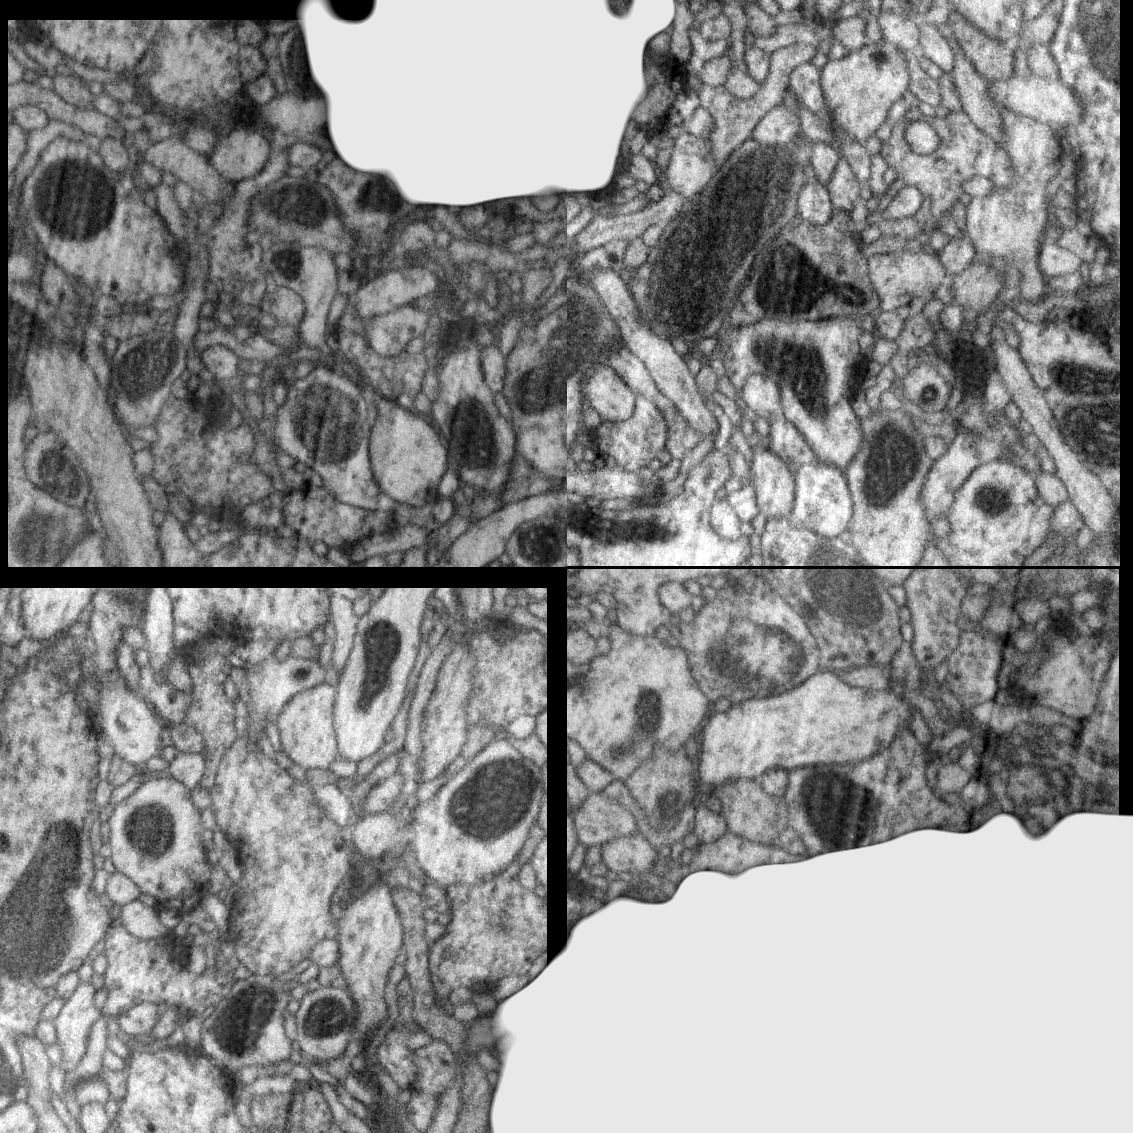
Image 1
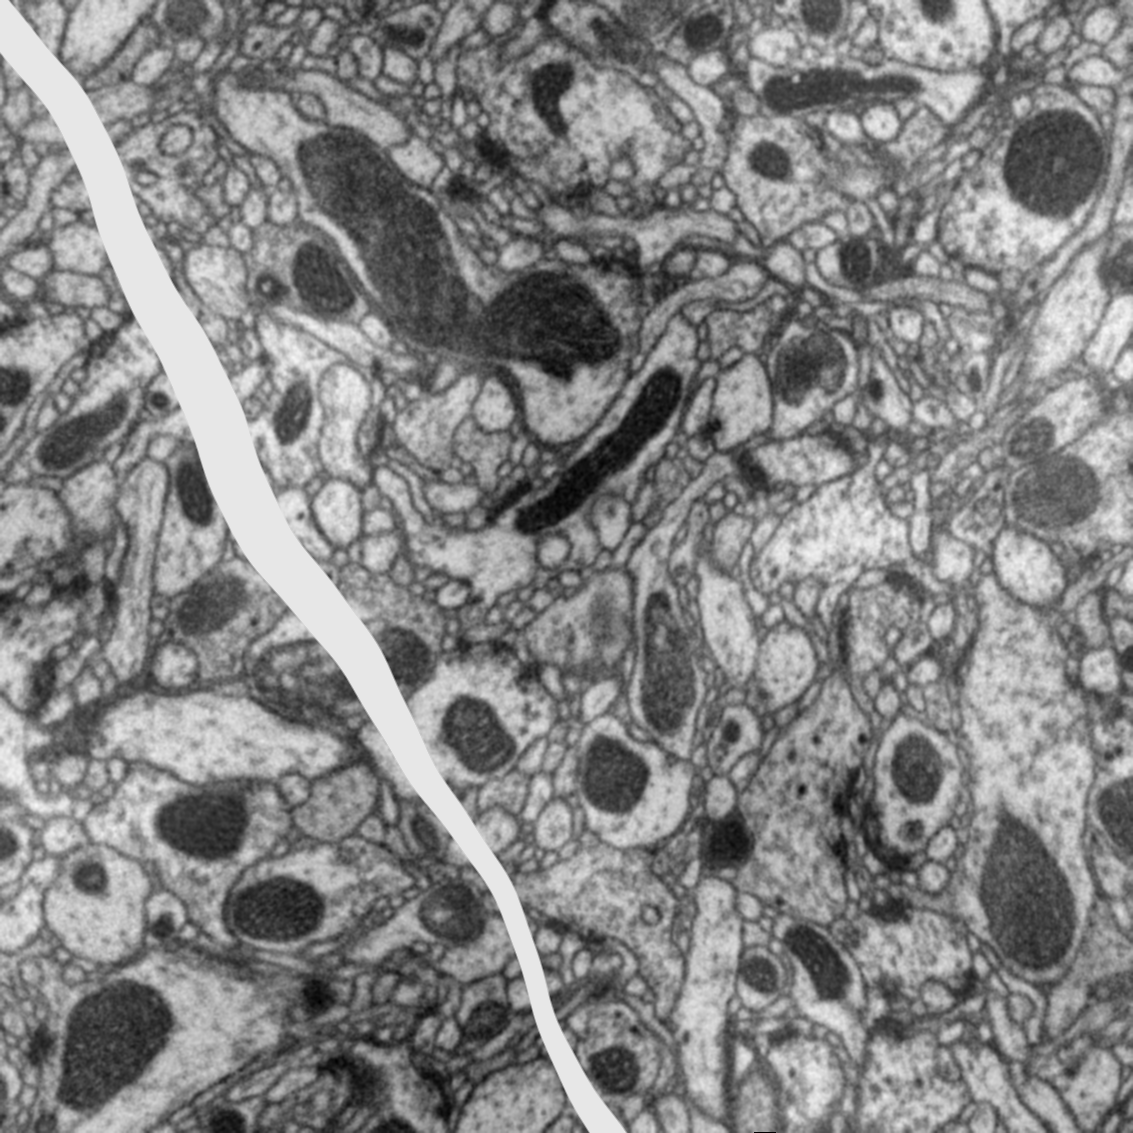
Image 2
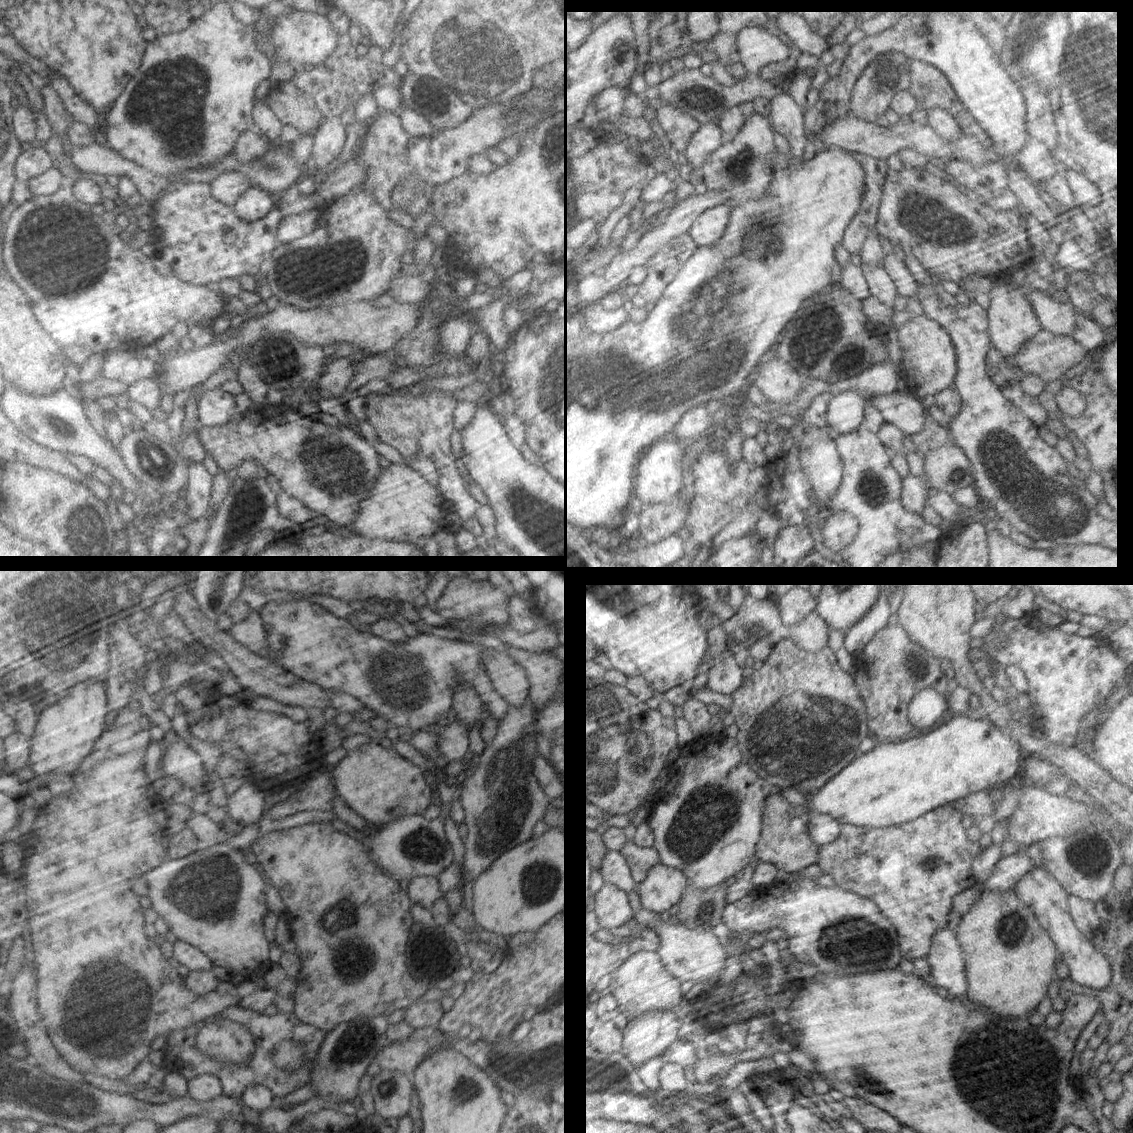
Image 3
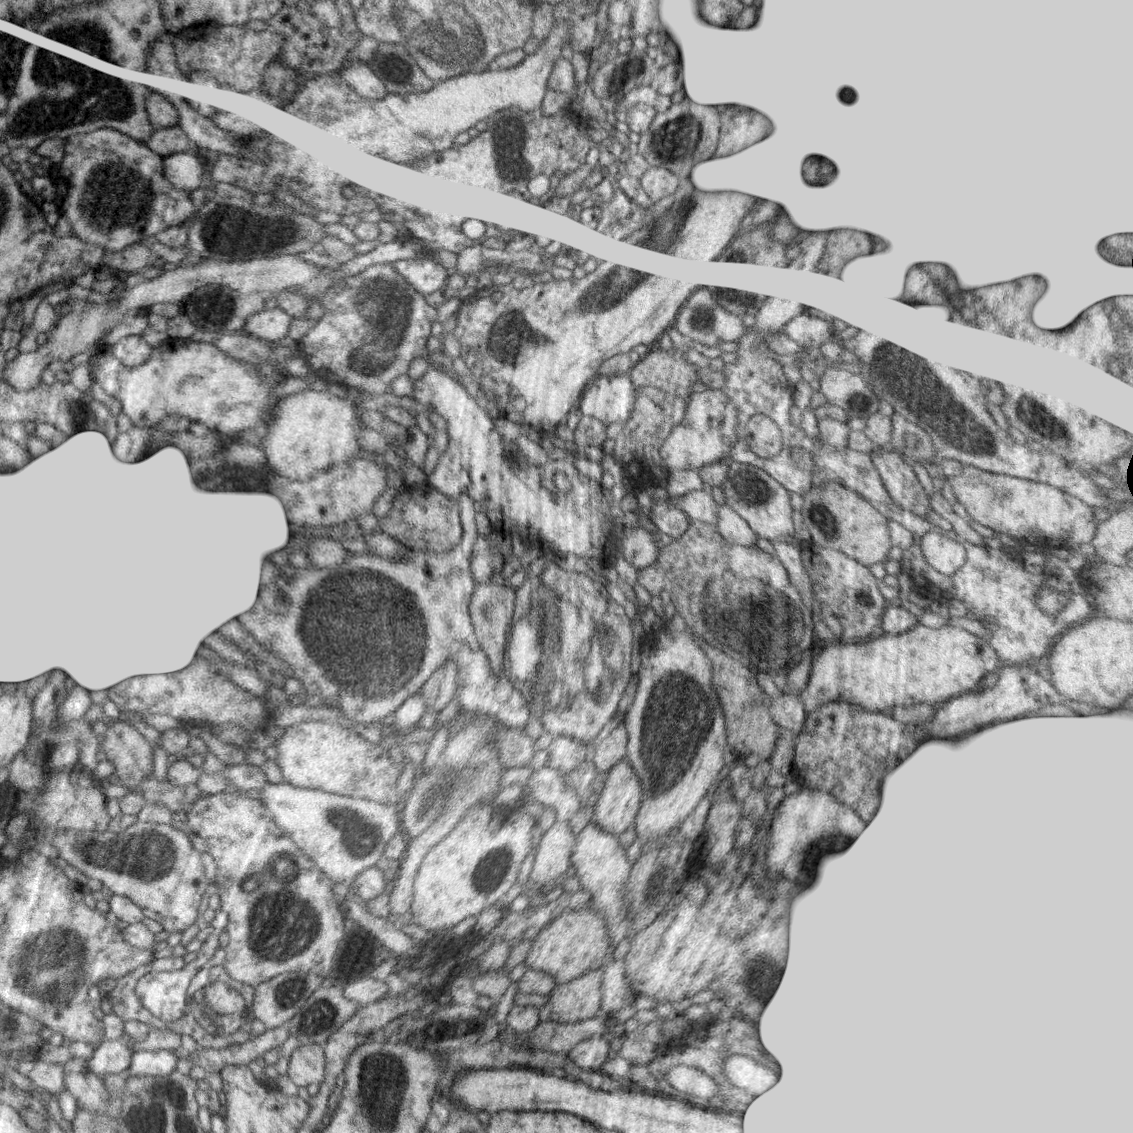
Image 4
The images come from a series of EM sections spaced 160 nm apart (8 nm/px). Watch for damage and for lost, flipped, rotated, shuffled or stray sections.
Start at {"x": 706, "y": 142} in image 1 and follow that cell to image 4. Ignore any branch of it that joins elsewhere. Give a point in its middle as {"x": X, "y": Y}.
{"x": 659, "y": 184}

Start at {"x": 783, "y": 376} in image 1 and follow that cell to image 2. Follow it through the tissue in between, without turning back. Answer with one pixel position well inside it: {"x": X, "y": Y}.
{"x": 284, "y": 441}

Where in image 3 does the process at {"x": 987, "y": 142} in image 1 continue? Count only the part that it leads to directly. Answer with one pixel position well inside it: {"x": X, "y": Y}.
{"x": 943, "y": 229}

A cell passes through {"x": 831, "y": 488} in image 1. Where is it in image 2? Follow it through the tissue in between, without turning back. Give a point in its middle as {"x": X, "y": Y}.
{"x": 291, "y": 512}

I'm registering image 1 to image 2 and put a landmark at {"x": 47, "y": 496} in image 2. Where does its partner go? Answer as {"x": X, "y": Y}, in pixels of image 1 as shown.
{"x": 1033, "y": 508}

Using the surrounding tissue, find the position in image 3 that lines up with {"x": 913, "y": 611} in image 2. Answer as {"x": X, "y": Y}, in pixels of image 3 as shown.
{"x": 218, "y": 742}

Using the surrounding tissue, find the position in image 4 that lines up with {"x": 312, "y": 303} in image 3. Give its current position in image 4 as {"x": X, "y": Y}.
{"x": 248, "y": 253}

